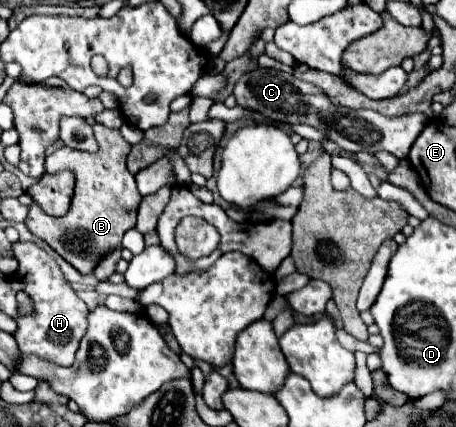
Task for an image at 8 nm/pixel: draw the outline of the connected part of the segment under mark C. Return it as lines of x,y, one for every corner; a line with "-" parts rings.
256,68
250,70
246,76
238,80
234,86
234,96
238,106
256,110
276,122
286,124
308,124
316,130
322,130
328,140
336,142
342,150
348,152
370,152
376,154
380,150
386,150
394,154
396,158
406,158
412,142
426,126
426,114
408,114
398,118
386,118
374,110
350,110
344,106
336,106
330,102
330,98
314,84
294,78
292,74
270,70
270,68

